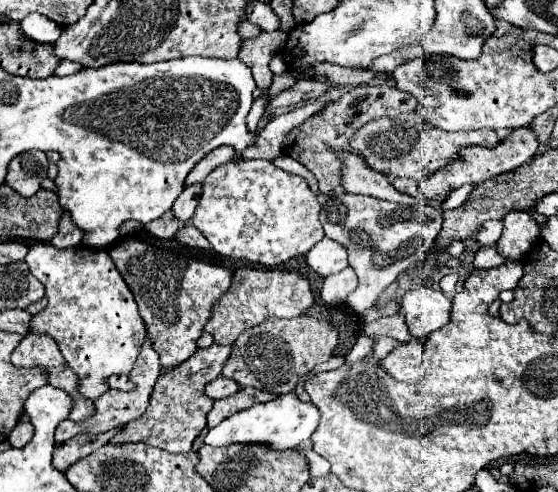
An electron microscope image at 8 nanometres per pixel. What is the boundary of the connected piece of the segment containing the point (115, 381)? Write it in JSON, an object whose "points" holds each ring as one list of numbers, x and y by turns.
{"points":[[110,375,106,385,110,389,120,389,120,391,134,391,136,389,136,385,130,381,128,375]]}

